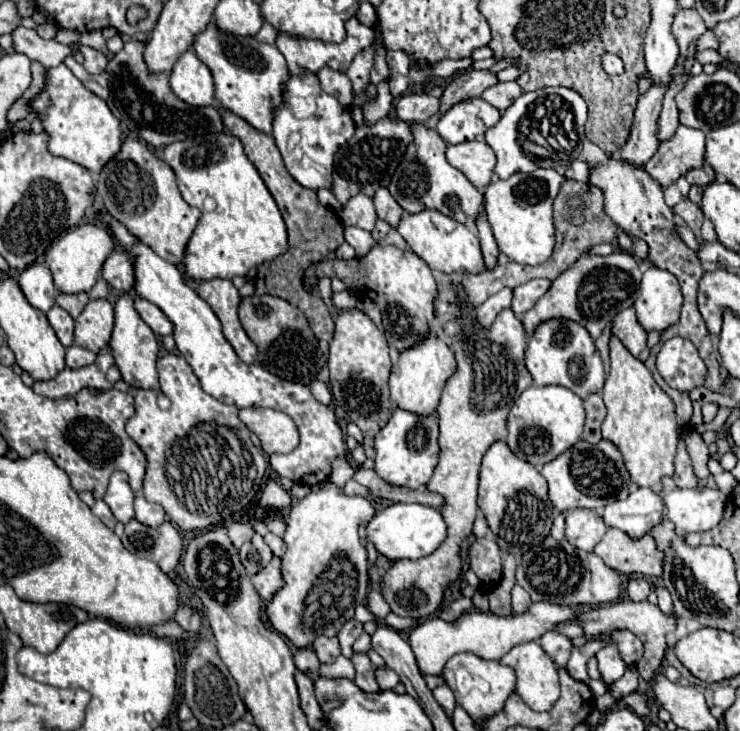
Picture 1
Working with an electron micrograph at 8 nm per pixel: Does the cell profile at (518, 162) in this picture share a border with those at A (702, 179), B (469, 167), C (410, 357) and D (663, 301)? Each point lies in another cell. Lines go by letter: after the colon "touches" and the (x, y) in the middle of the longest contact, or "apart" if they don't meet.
A: apart
B: touches (493, 153)
C: apart
D: apart

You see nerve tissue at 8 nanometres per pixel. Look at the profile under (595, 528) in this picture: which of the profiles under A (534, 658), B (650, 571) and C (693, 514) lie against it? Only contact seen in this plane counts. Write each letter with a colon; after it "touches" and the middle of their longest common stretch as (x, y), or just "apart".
A: apart
B: touches (600, 539)
C: apart

